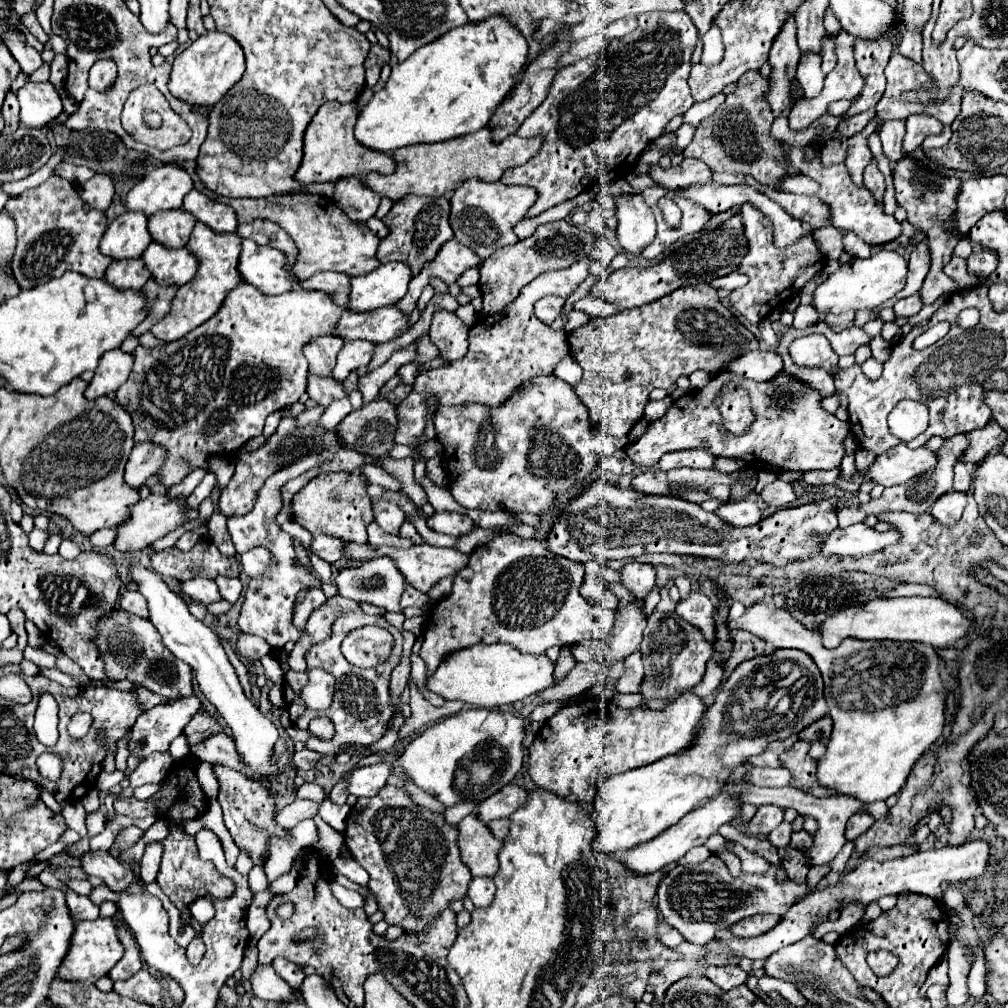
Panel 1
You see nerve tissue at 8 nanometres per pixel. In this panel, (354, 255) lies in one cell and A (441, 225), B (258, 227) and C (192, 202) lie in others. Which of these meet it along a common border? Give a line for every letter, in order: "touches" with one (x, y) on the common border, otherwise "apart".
A: touches (377, 252)
B: touches (282, 228)
C: touches (232, 208)

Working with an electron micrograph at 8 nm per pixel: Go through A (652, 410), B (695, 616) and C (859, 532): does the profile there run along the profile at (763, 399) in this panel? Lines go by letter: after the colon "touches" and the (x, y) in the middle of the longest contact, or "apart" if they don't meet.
A: touches (662, 415)
B: apart
C: apart

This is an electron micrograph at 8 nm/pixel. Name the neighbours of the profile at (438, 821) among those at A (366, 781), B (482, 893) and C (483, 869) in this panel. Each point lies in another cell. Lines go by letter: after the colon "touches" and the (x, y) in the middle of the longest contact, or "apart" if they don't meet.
A: touches (374, 795)
B: touches (468, 885)
C: touches (460, 855)

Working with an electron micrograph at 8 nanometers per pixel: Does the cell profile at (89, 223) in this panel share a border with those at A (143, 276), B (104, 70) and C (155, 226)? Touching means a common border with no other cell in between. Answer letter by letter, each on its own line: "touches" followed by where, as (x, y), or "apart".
A: touches (107, 268)
B: apart
C: apart

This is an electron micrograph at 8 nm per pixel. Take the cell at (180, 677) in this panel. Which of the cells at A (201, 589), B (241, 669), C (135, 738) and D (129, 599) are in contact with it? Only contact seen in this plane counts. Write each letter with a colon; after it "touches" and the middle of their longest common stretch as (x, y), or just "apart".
A: apart
B: apart
C: touches (179, 697)
D: touches (133, 613)

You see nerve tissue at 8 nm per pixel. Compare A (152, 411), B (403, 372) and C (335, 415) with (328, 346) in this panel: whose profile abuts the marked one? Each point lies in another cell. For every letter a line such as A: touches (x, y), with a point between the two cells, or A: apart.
A: touches (306, 346)
B: apart
C: apart

